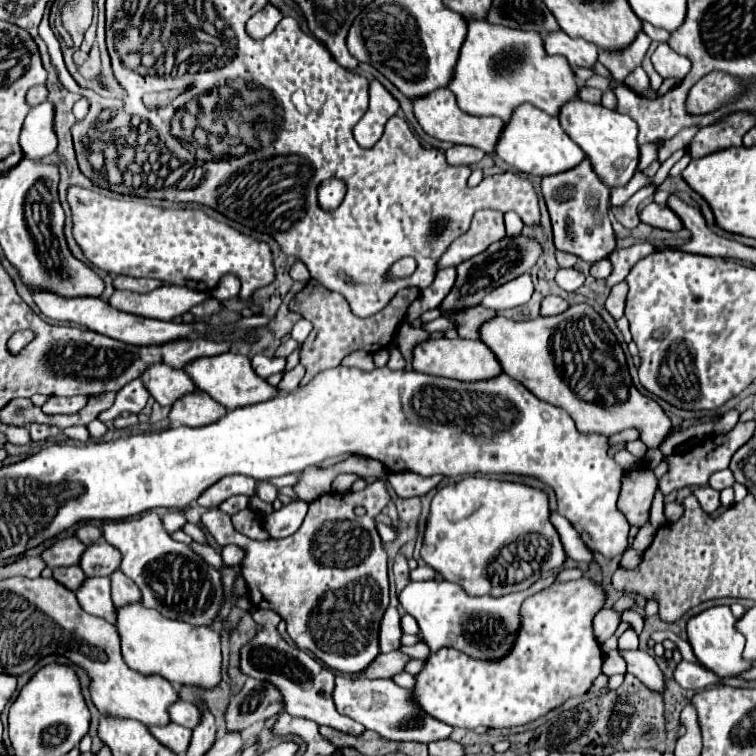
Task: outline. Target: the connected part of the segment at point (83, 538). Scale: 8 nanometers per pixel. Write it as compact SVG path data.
M85 523L85 525L81 525L79 531L77 531L75 535L77 535L79 541L85 543L85 545L93 545L93 543L97 543L97 541L103 537L101 529L99 529L97 525L93 525L93 523Z

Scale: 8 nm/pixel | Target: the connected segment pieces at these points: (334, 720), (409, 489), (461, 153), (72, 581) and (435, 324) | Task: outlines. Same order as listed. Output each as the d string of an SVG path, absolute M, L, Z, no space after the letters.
M252 608L251 615L253 619L263 626L263 631L255 637L255 641L247 643L241 649L241 671L247 677L263 679L275 683L279 689L283 689L283 701L285 701L285 711L291 713L293 717L309 719L315 721L317 725L329 725L333 729L339 729L343 733L349 733L353 737L359 737L365 733L365 727L355 723L351 717L341 715L335 709L333 701L333 679L335 673L329 671L319 659L307 655L305 651L299 651L297 647L289 645L277 631L277 625L281 617L273 610Z
M399 471L399 473L389 473L387 479L399 497L423 497L441 483L443 475L423 477L415 475L413 471Z
M454 145L446 152L446 159L449 165L473 165L483 159L483 151L467 145Z
M59 567L59 569L53 569L53 577L61 585L69 587L71 591L77 591L85 583L85 579L87 579L87 575L83 573L81 567Z
M437 317L435 321L427 323L423 329L429 331L429 333L433 333L433 331L441 331L441 333L445 333L445 331L449 331L449 329L457 329L457 323L451 321L451 319L447 319L447 317Z

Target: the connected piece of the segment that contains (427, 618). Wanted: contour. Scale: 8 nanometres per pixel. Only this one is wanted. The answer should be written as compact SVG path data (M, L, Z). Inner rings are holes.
M551 573L549 577L545 579L541 577L539 581L535 581L527 591L509 593L503 597L490 595L473 597L467 595L463 587L449 581L411 581L399 591L399 603L411 617L417 619L421 637L425 639L431 651L437 651L439 647L455 647L467 651L467 655L475 659L497 659L499 655L505 655L507 647L511 647L515 641L515 631L519 627L519 607L523 599L555 583L555 577L557 573ZM481 617L495 619L499 627L493 633L479 631L479 637L475 637L471 631L465 629L465 623L471 623L473 619L481 619Z

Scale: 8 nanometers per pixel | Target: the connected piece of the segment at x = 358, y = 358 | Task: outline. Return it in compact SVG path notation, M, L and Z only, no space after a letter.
M353 351L353 353L349 353L349 355L347 355L347 359L343 359L343 365L359 367L359 369L365 369L365 371L375 369L371 353L365 353L365 351Z

